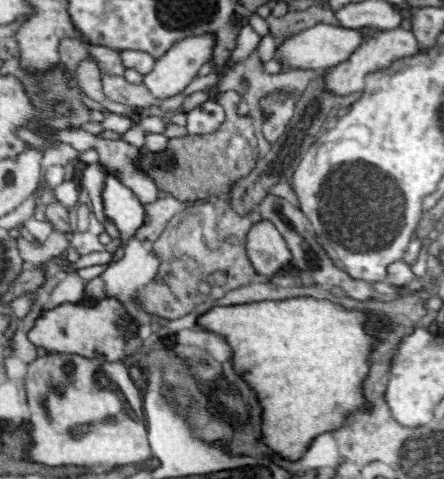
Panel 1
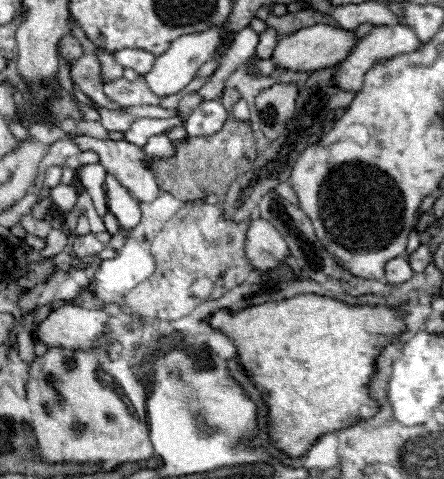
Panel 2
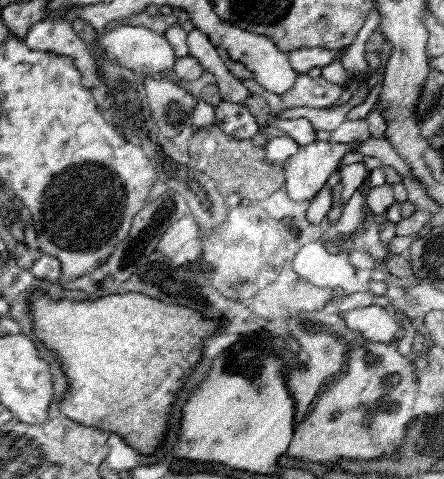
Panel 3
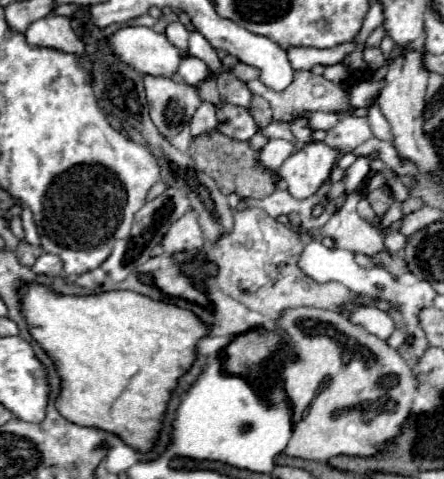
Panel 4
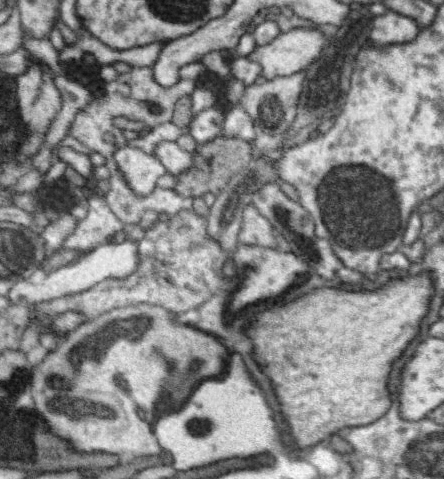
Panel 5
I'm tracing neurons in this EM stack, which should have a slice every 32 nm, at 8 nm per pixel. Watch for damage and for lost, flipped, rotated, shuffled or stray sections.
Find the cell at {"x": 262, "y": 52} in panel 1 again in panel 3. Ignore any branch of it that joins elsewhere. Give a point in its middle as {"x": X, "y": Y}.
{"x": 177, "y": 38}

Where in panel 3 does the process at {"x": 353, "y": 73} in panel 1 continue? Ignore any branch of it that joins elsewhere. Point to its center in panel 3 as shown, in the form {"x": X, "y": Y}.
{"x": 55, "y": 36}

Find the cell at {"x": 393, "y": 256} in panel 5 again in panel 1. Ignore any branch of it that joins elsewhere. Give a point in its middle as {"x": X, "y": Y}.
{"x": 400, "y": 275}

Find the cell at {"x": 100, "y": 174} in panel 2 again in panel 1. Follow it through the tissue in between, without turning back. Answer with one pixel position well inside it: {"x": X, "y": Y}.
{"x": 93, "y": 176}

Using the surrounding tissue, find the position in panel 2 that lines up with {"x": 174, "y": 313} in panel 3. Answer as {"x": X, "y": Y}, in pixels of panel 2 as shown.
{"x": 269, "y": 313}

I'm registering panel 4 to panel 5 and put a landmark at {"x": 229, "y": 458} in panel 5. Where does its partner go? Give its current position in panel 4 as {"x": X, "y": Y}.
{"x": 214, "y": 458}

